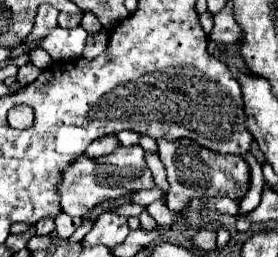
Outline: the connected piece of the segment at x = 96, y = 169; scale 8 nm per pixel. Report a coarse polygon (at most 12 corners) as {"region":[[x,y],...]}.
{"region":[[139,145],[63,173],[63,213],[81,217],[101,199],[153,187]]}

